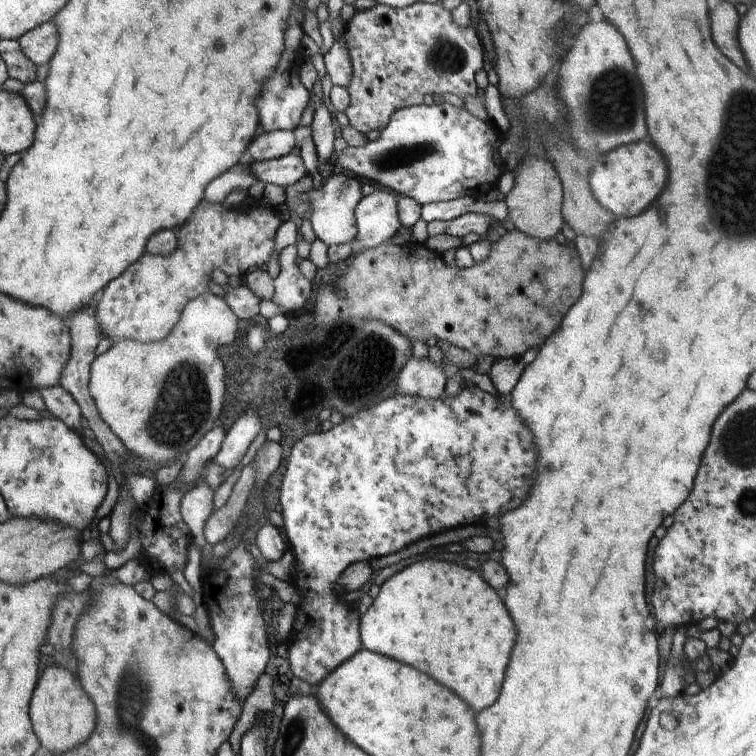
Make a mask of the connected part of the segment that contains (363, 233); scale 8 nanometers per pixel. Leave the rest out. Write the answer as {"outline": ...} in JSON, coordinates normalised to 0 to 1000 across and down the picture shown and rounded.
{"outline":[[[508,249],[481,258],[470,275],[470,295],[474,300],[472,315],[481,328],[513,321],[530,300],[525,259]]]}

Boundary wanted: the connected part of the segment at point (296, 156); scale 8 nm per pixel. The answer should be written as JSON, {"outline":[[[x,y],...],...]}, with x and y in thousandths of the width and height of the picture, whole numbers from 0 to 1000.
{"outline":[[[394,194],[366,210],[339,214],[331,212],[328,225],[339,237],[368,243],[373,249],[394,241],[405,228]]]}

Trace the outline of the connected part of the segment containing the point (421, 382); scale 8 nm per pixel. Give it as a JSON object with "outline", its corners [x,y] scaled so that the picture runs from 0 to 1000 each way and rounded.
{"outline":[[[567,472],[540,475],[526,495],[526,519],[534,522],[556,522],[561,528],[577,528],[587,519],[590,505],[583,481]]]}

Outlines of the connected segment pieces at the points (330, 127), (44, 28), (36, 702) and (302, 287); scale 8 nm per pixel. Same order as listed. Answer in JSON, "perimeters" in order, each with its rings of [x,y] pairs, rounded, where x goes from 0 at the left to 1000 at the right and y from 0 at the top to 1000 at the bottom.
{"perimeters":[[[[429,138],[417,146],[410,164],[417,197],[421,208],[421,221],[433,214],[442,200],[444,169]]],[[[66,29],[38,40],[24,52],[26,63],[45,85],[63,85],[66,74],[74,69],[77,45],[74,34]]],[[[73,876],[56,888],[44,913],[38,931],[41,956],[53,987],[63,989],[71,997],[81,999],[103,987],[124,966],[128,952],[126,931],[104,902],[101,892]]],[[[392,324],[374,328],[366,344],[369,361],[361,369],[364,388],[358,397],[373,405],[374,415],[378,417],[384,411],[398,409],[402,401],[410,398],[413,372],[394,356],[396,339]]]]}

